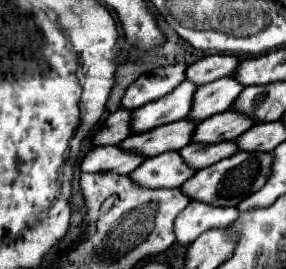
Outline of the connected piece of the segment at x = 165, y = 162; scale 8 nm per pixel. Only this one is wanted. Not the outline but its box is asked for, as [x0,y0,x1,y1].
[130,152,196,188]

